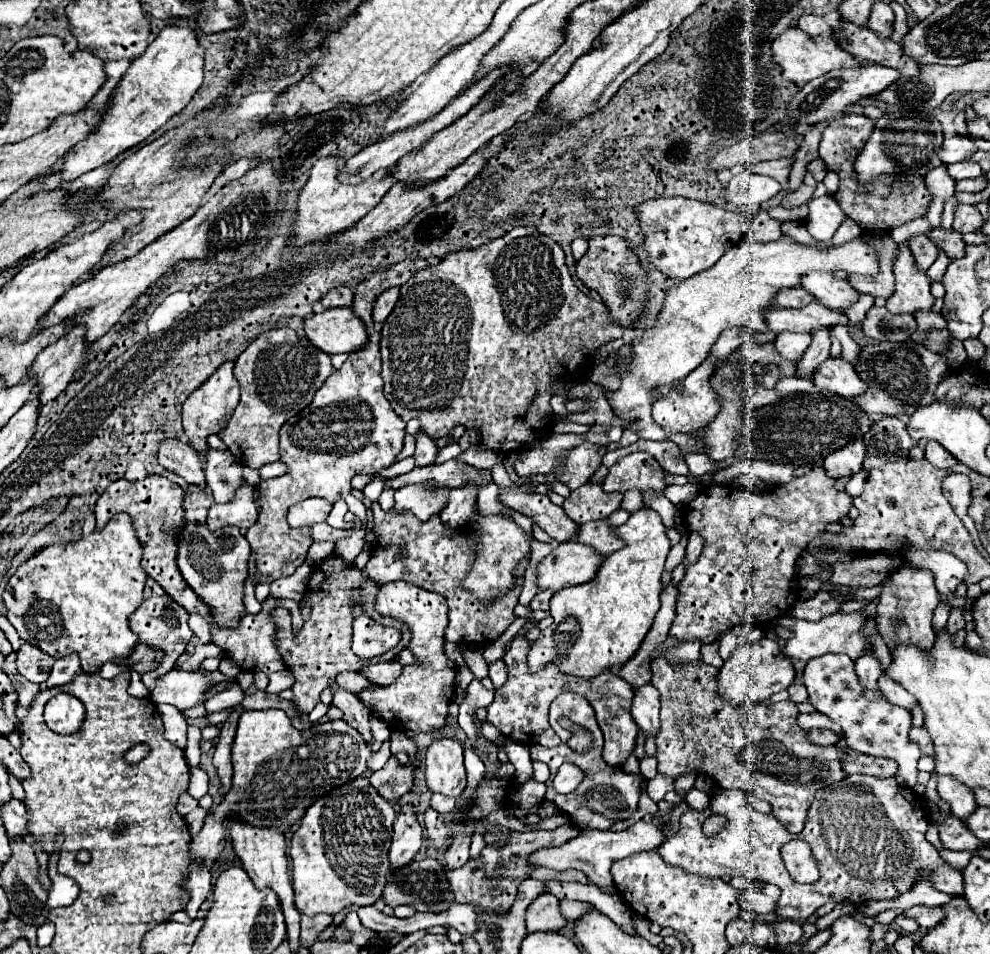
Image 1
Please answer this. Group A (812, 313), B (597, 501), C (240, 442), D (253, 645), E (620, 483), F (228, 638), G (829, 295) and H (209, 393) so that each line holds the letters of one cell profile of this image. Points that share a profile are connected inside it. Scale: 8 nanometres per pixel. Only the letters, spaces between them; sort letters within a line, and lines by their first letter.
A
B
C
D F
E
G
H

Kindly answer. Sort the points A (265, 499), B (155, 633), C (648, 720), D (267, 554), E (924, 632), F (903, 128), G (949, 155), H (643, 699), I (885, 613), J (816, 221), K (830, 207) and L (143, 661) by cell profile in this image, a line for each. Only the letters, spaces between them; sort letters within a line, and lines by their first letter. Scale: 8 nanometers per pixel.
A D
B
C H
E I
F
G
J K
L

